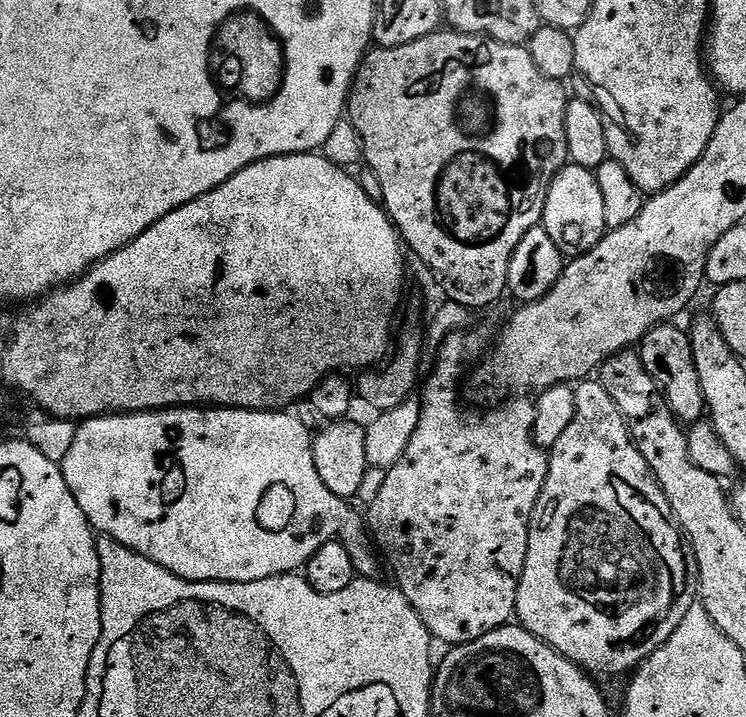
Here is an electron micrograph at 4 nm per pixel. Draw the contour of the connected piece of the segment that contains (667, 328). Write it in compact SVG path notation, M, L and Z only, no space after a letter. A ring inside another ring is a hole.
M675 323L659 324L650 329L638 345L638 351L646 370L654 378L654 382L664 394L664 400L670 406L673 416L685 425L695 420L704 420L706 409L702 382L698 378L698 366L694 366L692 353L692 337L687 331L675 328Z

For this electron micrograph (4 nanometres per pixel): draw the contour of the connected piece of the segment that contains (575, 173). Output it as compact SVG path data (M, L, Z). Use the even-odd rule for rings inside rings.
M571 162L561 168L554 182L550 182L550 190L546 194L542 227L550 238L554 238L554 246L558 246L565 258L581 256L598 246L609 229L606 226L606 206L602 206L602 190L598 190L593 169Z

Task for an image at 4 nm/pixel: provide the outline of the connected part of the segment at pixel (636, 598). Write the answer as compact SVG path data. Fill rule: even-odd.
M589 378L583 381L576 388L574 420L570 422L570 426L566 426L562 438L558 438L558 442L554 442L554 446L550 449L546 482L542 486L542 494L538 494L534 514L530 518L528 549L516 595L515 619L520 627L525 628L530 634L534 634L542 642L546 642L554 650L558 650L558 654L562 654L593 677L624 675L627 677L639 668L642 661L652 656L654 650L661 648L670 638L670 634L674 634L674 630L678 630L682 618L686 618L686 610L690 610L690 606L697 603L697 600L698 588L690 575L690 560L686 555L686 541L676 521L672 519L670 502L666 502L666 494L662 490L662 486L654 478L650 466L646 466L646 458L642 458L642 454L638 454L628 433L628 425L625 424L624 416L618 410L614 398L610 398L610 394L606 394L599 379Z

